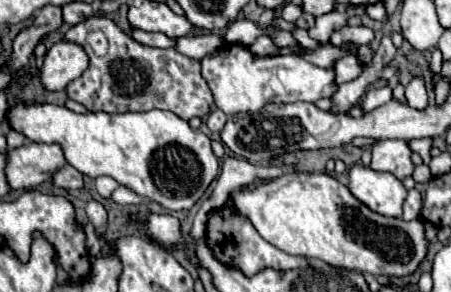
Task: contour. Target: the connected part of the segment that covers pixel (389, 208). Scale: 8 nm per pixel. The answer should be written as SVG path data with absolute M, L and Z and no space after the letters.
M353 166L349 170L349 180L351 194L373 212L401 218L401 206L407 190L393 174L381 174L367 166Z

